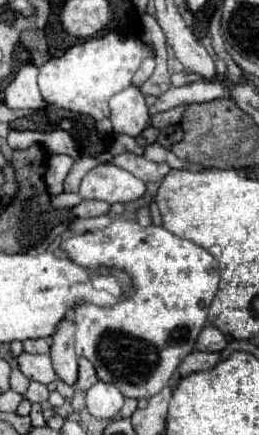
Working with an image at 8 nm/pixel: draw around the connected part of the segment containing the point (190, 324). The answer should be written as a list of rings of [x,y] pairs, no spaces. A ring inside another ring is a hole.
[[[117,218],[103,230],[85,232],[71,236],[59,244],[59,250],[75,264],[97,270],[101,266],[109,270],[123,270],[131,276],[133,296],[119,300],[113,306],[97,306],[91,302],[81,302],[73,308],[75,312],[75,352],[87,358],[101,382],[115,384],[125,398],[151,398],[161,392],[171,380],[183,358],[193,352],[195,340],[207,322],[209,302],[213,300],[219,286],[219,266],[217,260],[201,246],[187,238],[179,238],[163,226],[139,226],[139,222],[129,222],[127,218]]]

